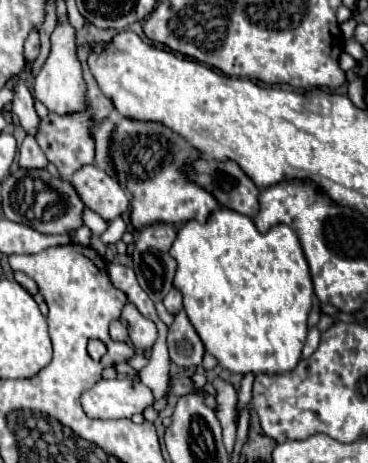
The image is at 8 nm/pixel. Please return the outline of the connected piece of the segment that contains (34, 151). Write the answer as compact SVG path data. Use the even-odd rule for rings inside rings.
M26 136L24 142L20 144L20 150L18 150L18 164L22 168L46 168L48 160L44 156L44 152L40 150L40 146L36 144L36 138L34 136Z

